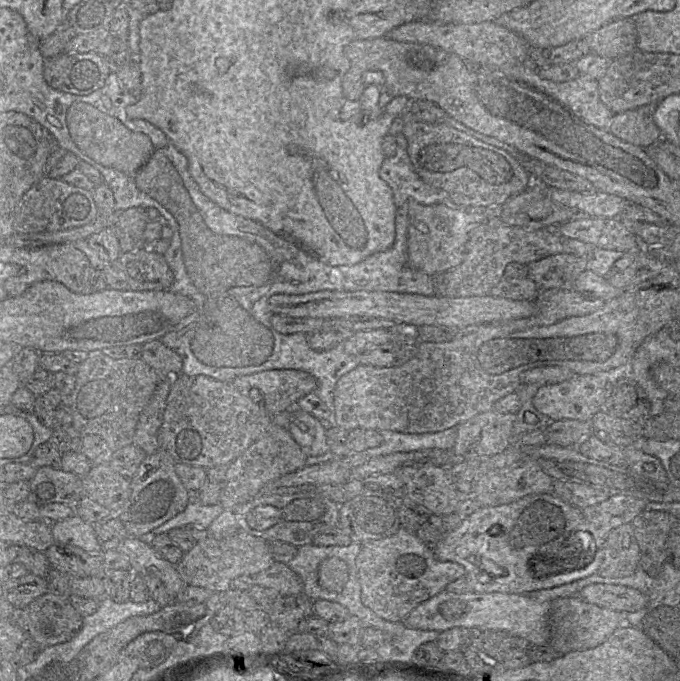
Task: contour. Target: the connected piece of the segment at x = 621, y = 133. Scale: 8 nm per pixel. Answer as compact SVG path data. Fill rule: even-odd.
M647 104L614 114L608 130L621 140L646 149L662 138L653 119L656 106L657 104Z

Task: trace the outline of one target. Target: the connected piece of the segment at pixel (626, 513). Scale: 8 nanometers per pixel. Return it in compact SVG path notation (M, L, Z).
M613 495L601 503L583 508L586 532L591 534L597 550L602 549L613 529L630 524L647 503L628 495Z

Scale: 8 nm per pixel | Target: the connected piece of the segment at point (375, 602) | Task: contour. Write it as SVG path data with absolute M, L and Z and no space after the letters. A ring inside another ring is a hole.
M402 527L391 536L362 543L356 558L356 568L363 604L389 622L402 622L419 604L444 591L449 583L465 576L463 566L450 561L439 561L434 551L427 547L415 533Z

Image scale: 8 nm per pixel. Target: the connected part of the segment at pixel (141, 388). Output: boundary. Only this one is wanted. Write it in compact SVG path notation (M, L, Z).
M102 350L88 352L88 358L80 363L76 374L76 386L71 392L72 425L82 436L101 436L114 452L132 445L136 431L136 425L143 409L148 404L158 383L164 378L148 365L143 359L123 358L113 359Z

